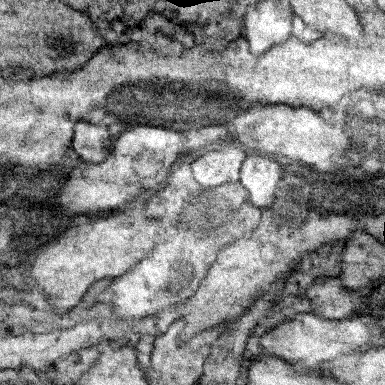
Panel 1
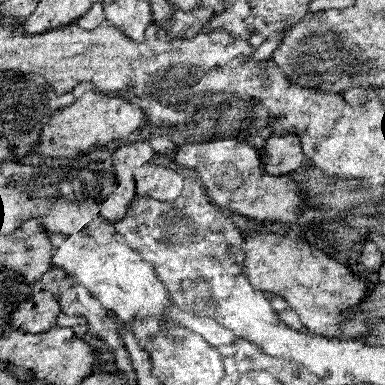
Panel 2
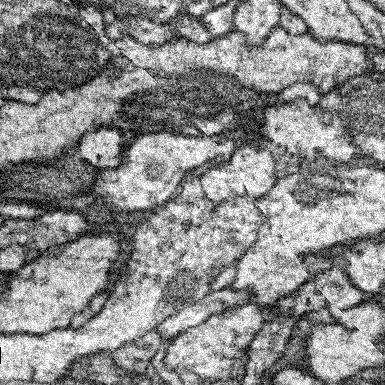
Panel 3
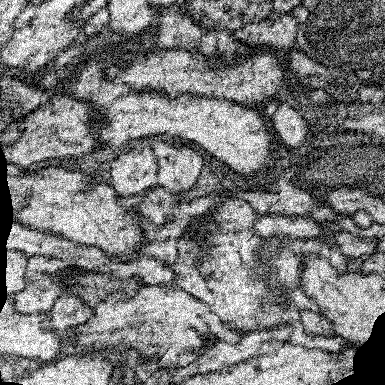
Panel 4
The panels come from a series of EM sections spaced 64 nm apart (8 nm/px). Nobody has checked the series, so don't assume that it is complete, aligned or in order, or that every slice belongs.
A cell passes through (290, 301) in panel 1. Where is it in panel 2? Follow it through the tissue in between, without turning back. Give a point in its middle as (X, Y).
(78, 326)

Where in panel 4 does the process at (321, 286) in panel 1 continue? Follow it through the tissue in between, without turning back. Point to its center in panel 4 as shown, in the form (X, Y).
(41, 291)

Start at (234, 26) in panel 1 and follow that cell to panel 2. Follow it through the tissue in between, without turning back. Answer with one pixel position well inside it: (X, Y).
(183, 25)

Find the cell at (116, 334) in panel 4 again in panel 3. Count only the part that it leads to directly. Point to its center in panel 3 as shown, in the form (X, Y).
(211, 351)

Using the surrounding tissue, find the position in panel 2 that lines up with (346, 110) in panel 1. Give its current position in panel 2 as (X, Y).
(48, 96)

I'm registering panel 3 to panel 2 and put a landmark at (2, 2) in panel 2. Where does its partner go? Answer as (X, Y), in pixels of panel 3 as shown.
(384, 7)

